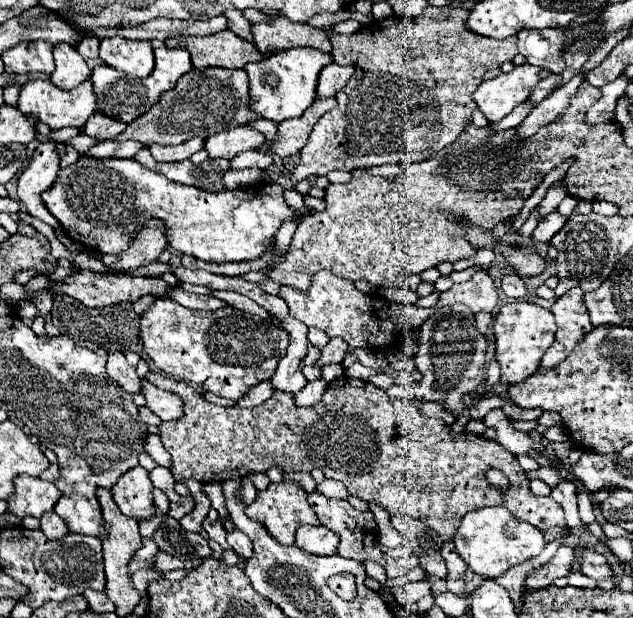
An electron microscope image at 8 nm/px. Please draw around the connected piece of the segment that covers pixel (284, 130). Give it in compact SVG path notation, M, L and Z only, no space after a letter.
M334 99L314 101L302 117L296 117L296 119L290 119L290 121L280 121L278 133L270 141L270 151L276 153L282 159L286 159L294 153L300 153L302 147L308 141L312 127L316 125L316 121L330 109L334 109Z

